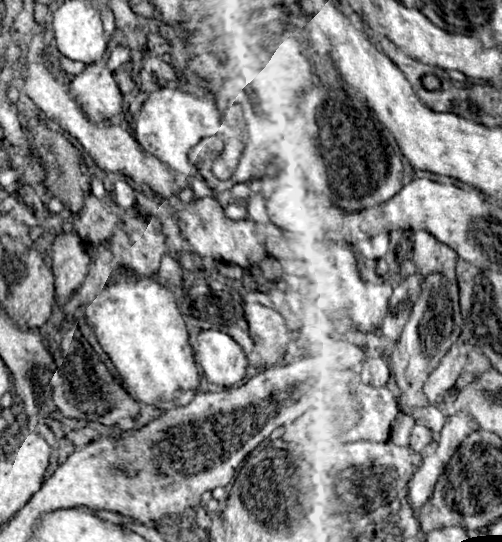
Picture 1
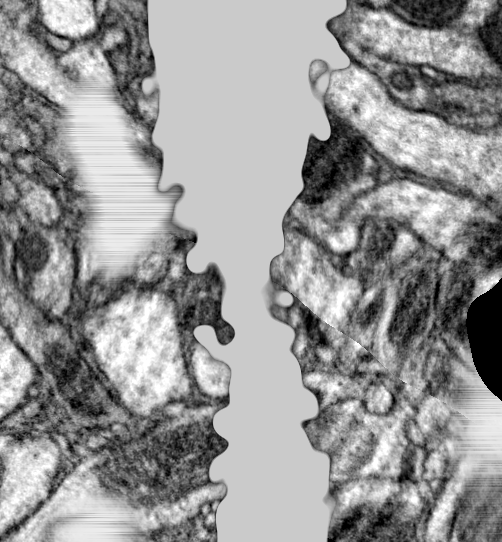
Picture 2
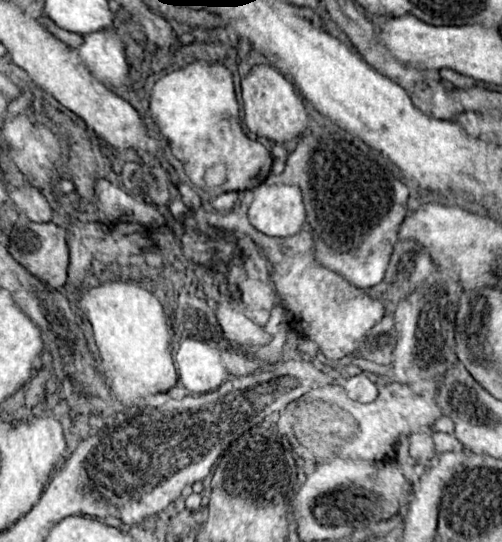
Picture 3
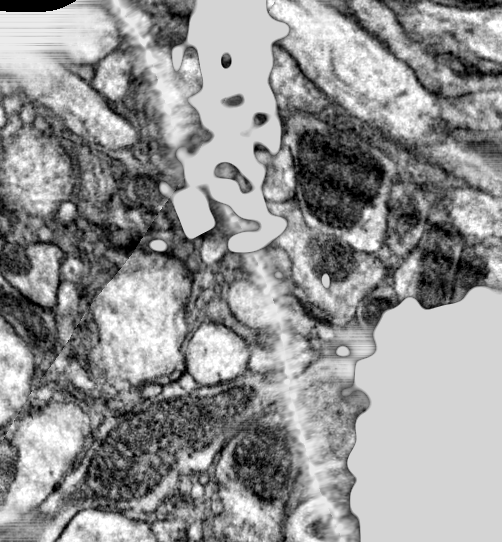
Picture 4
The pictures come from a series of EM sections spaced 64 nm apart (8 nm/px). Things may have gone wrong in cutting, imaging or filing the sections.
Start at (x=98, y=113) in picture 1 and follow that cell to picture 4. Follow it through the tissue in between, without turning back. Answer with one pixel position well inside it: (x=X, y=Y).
(x=114, y=70)

